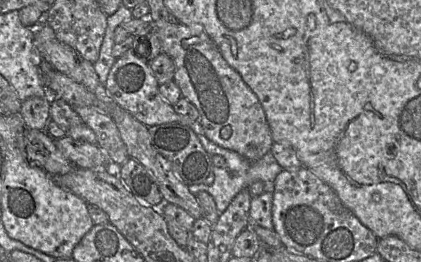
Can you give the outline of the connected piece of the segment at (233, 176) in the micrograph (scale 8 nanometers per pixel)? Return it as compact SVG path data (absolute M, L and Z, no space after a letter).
M198 135L205 150L211 155L221 156L226 165L222 167L213 167L215 179L212 184L193 184L189 186L189 190L196 195L200 191L209 193L216 204L220 213L225 211L233 198L243 189L249 188L255 181L275 181L277 175L284 169L275 160L272 153L269 151L261 159L257 161L250 161L247 158L239 155L237 152L220 147L219 145L210 141L205 135Z

